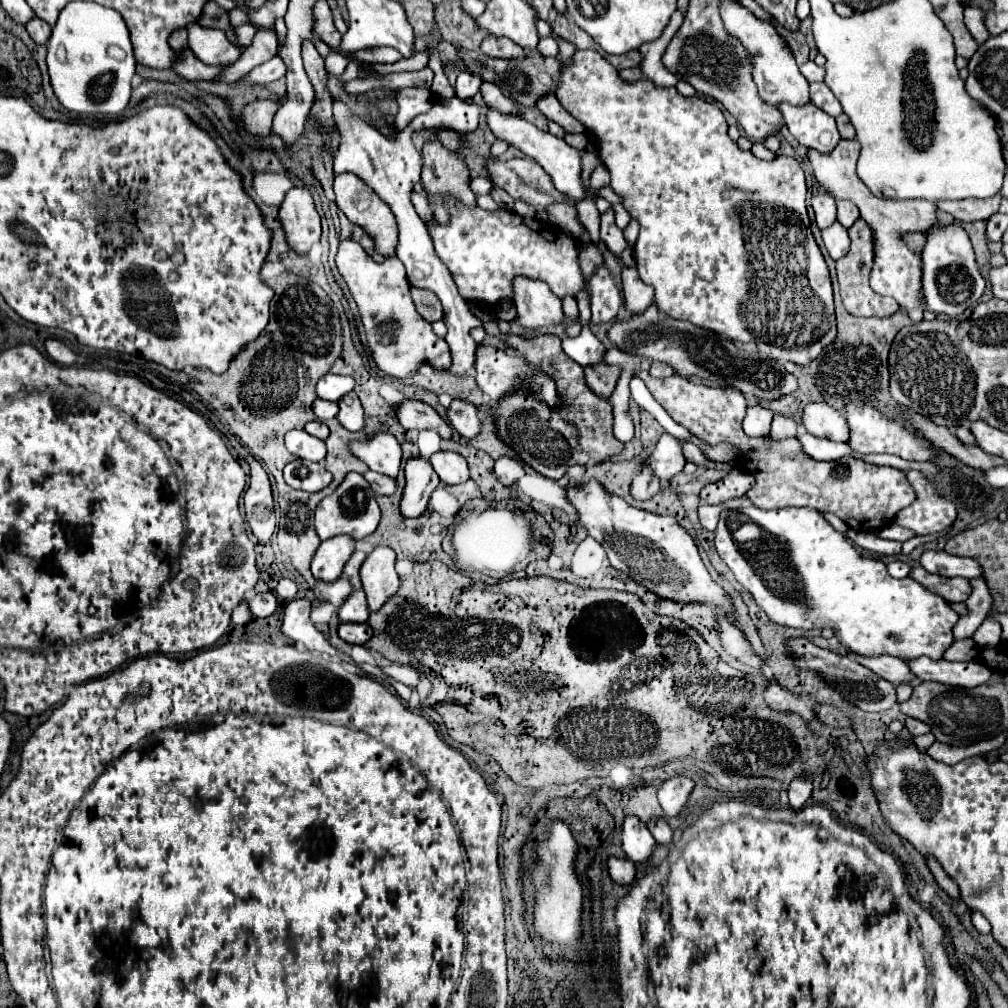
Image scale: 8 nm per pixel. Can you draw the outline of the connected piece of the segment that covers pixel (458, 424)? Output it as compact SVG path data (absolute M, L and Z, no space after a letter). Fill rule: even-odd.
M454 400L452 406L448 408L448 420L452 428L464 436L464 438L474 438L480 434L480 418L478 418L478 408L470 402L464 400Z

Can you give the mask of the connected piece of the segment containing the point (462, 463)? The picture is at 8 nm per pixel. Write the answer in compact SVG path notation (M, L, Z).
M436 452L430 456L430 464L434 472L440 476L440 480L448 486L462 484L470 478L468 464L464 456L460 456L458 452Z

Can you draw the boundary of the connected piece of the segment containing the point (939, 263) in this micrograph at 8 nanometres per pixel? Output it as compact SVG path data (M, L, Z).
M956 224L934 228L932 232L928 232L926 250L922 250L922 264L924 264L922 284L924 284L924 298L928 310L946 318L970 316L976 304L980 304L980 296L984 294L986 280L978 270L968 234Z

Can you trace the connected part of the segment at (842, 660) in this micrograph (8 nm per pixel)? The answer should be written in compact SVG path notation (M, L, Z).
M790 638L786 642L788 642L790 650L792 650L792 658L794 658L794 664L796 664L798 670L816 672L830 688L838 690L856 708L860 708L864 712L884 712L896 702L894 686L888 680L876 676L872 670L868 670L862 664L858 664L854 658L840 656L840 654L834 654L830 650L818 648L808 638Z

